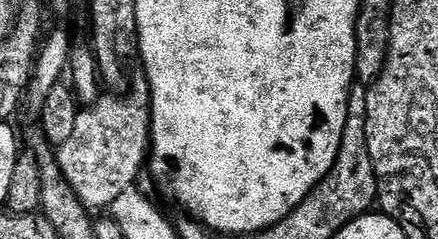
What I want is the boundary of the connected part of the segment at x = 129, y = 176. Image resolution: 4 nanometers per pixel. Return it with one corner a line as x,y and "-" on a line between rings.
133,76
123,95
108,96
112,97
101,95
81,108
78,119
74,119
70,139
58,147
62,175
90,211
107,210
122,191
137,184
136,176
143,165
145,168
146,150
150,145
152,92
148,78

